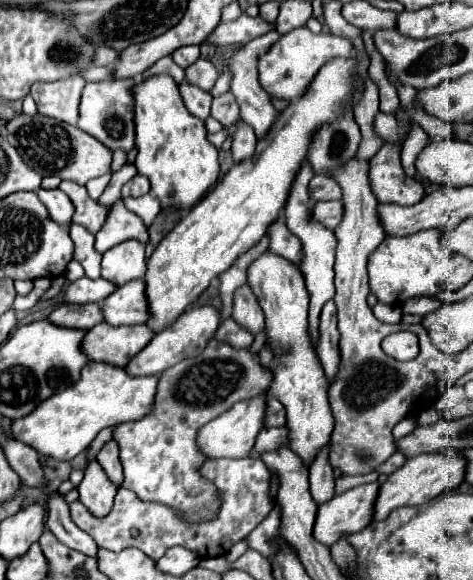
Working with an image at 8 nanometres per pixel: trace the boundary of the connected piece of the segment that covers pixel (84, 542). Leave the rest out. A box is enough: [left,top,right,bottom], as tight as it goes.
[45,493,99,557]

